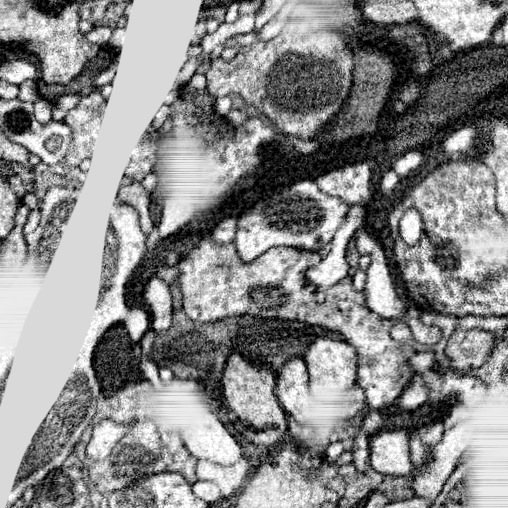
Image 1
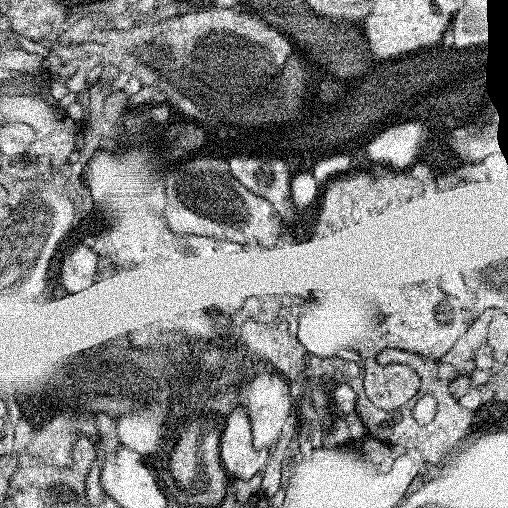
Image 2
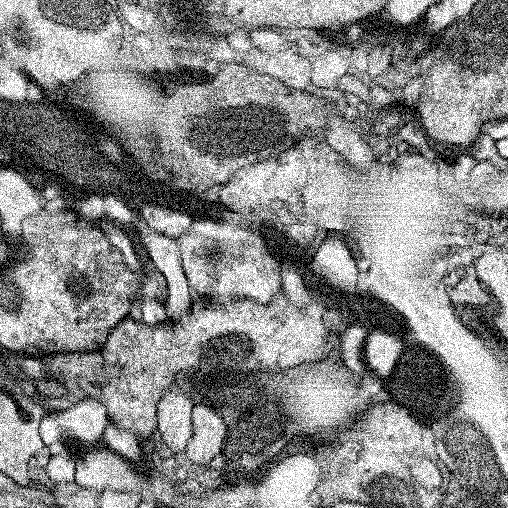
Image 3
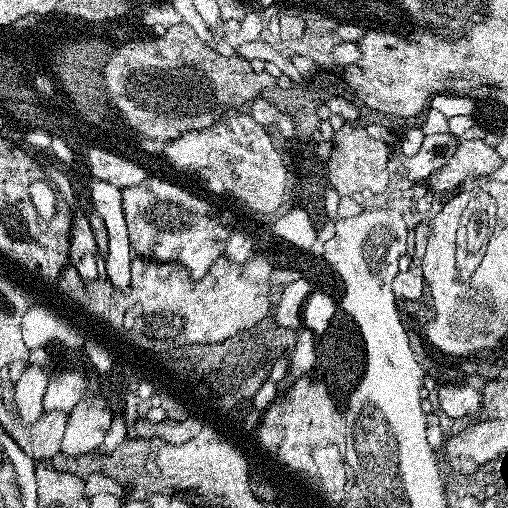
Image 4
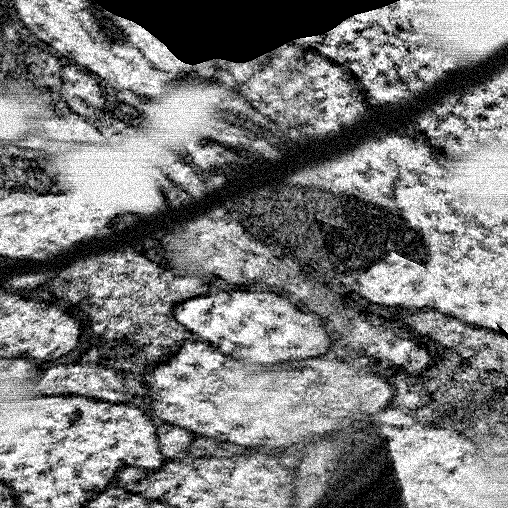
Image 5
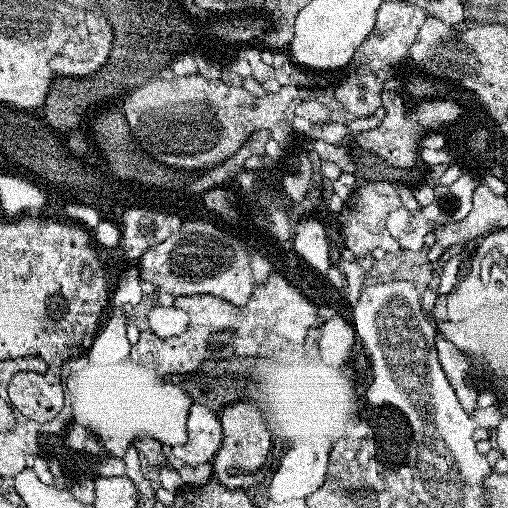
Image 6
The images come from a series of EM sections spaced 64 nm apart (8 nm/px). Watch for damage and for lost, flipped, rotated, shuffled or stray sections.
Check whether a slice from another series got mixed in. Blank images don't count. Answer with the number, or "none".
5

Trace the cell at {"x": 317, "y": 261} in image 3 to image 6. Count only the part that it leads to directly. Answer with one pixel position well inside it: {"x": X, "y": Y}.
{"x": 311, "y": 245}

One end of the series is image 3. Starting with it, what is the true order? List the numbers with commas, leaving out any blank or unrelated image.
3, 4, 1, 6, 2

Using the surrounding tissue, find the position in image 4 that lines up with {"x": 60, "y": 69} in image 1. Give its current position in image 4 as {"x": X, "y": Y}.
{"x": 394, "y": 99}

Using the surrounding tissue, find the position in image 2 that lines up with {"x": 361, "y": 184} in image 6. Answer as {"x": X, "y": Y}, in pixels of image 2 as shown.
{"x": 46, "y": 98}

